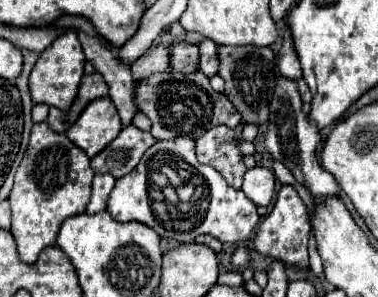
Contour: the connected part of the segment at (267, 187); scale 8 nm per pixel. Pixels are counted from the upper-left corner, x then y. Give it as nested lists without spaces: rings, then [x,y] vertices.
[[[255,165],[247,169],[241,191],[255,203],[255,205],[269,205],[275,191],[275,175],[271,169],[263,165]]]

